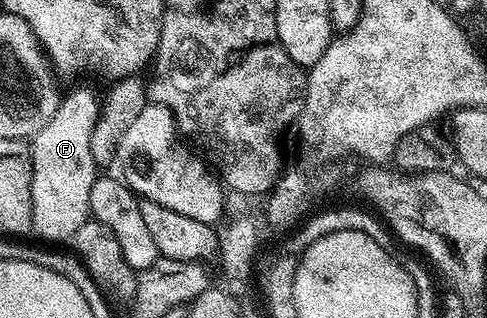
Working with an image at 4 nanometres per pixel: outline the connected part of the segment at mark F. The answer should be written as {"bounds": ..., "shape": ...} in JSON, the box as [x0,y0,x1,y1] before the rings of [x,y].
{"bounds":[29,91,99,245],"shape":[[[74,91],[58,104],[58,112],[29,140],[32,161],[32,231],[58,245],[61,239],[73,240],[74,234],[91,218],[90,198],[96,178],[96,164],[90,141],[98,120],[99,96]]]}

